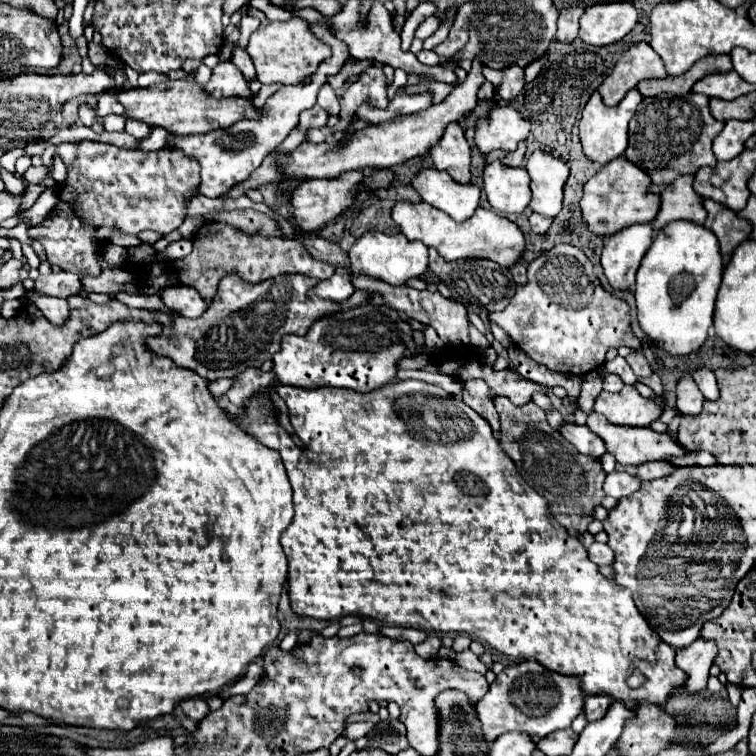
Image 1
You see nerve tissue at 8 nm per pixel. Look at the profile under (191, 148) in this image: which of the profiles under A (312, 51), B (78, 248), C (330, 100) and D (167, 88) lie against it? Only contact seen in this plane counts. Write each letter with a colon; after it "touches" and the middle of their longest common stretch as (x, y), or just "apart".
A: touches (318, 65)
B: touches (194, 158)
C: touches (318, 91)
D: touches (217, 128)

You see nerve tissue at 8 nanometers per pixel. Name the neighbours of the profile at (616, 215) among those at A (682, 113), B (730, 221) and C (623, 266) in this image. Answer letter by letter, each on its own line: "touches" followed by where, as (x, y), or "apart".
A: touches (640, 168)
B: apart
C: touches (628, 226)

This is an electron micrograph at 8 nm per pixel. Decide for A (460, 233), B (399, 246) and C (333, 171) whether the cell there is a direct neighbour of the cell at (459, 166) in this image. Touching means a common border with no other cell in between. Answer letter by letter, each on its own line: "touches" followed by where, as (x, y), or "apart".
A: apart
B: apart
C: touches (441, 135)

